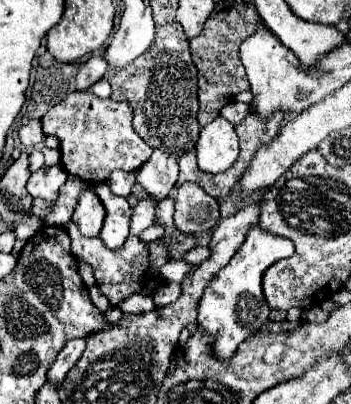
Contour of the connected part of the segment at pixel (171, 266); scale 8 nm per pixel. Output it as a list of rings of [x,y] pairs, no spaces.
[[[169,259],[159,271],[161,271],[161,275],[167,279],[167,281],[175,281],[175,283],[181,283],[183,281],[183,277],[191,271],[191,267],[193,265],[189,265],[189,263],[185,263],[185,261],[177,261],[177,259]]]

